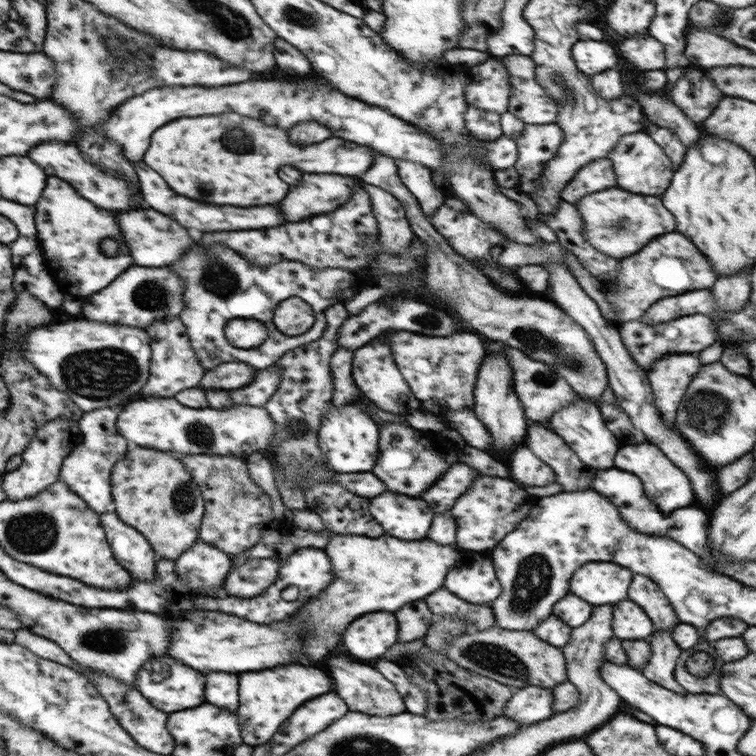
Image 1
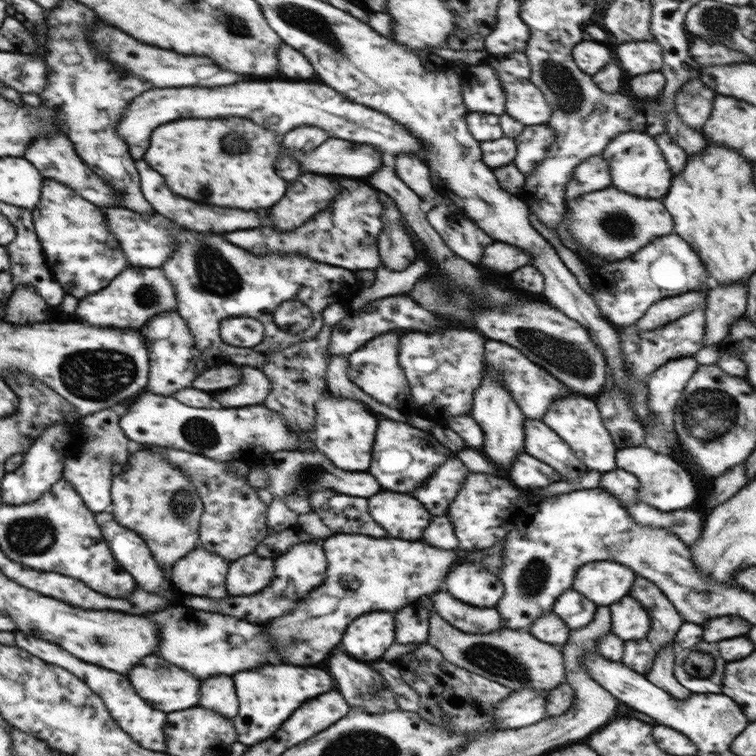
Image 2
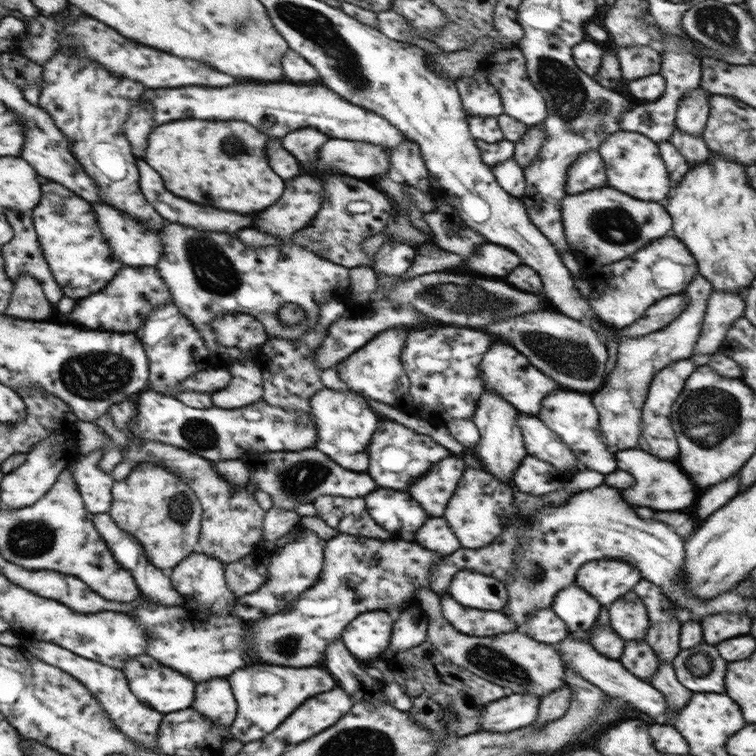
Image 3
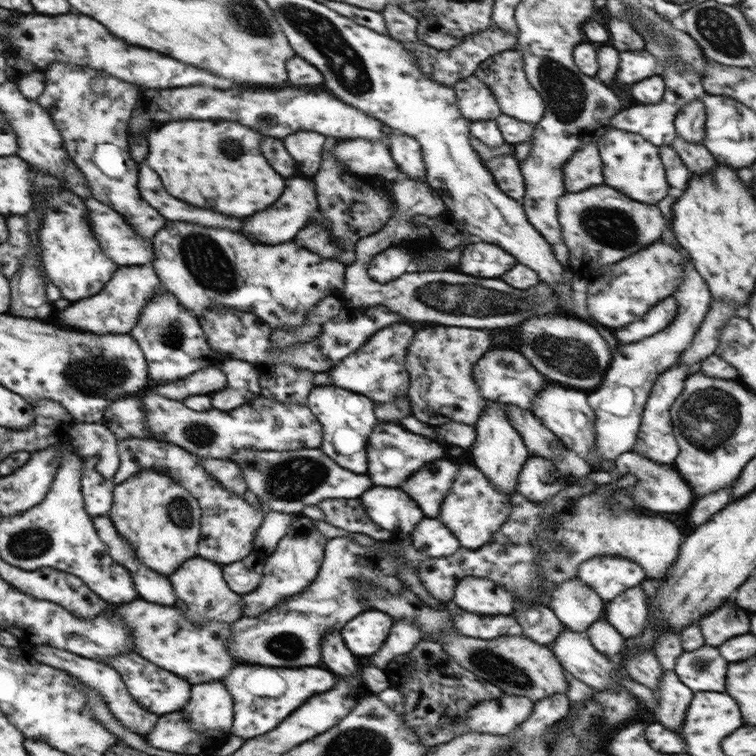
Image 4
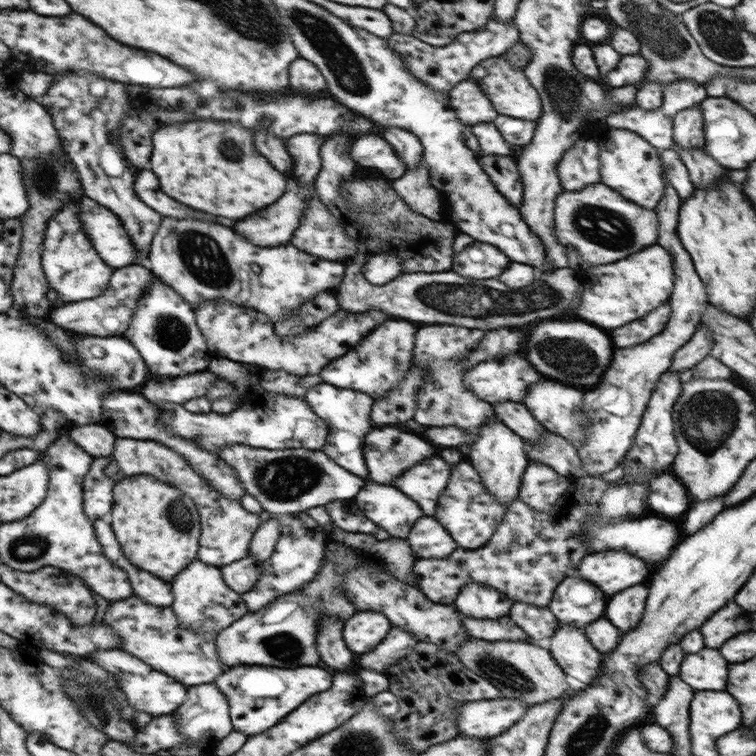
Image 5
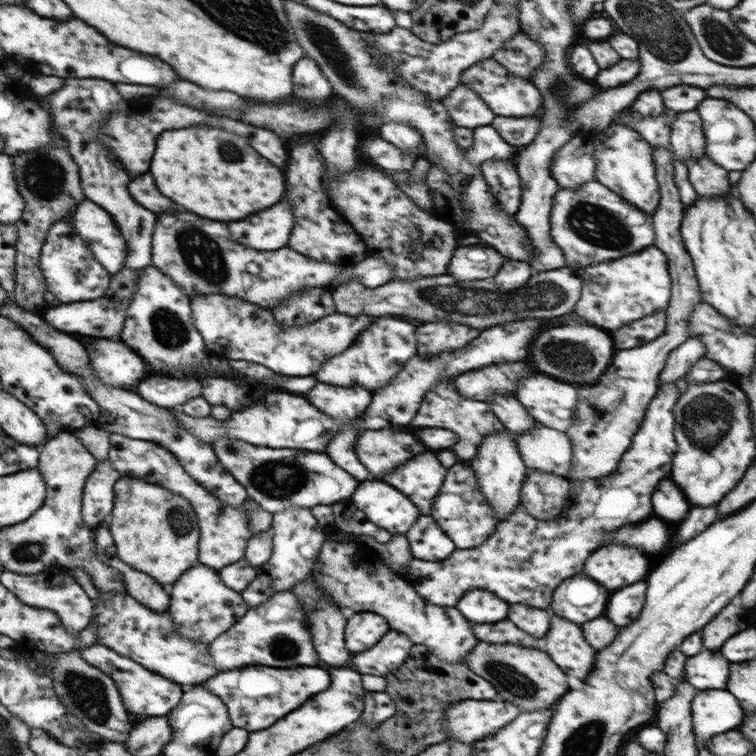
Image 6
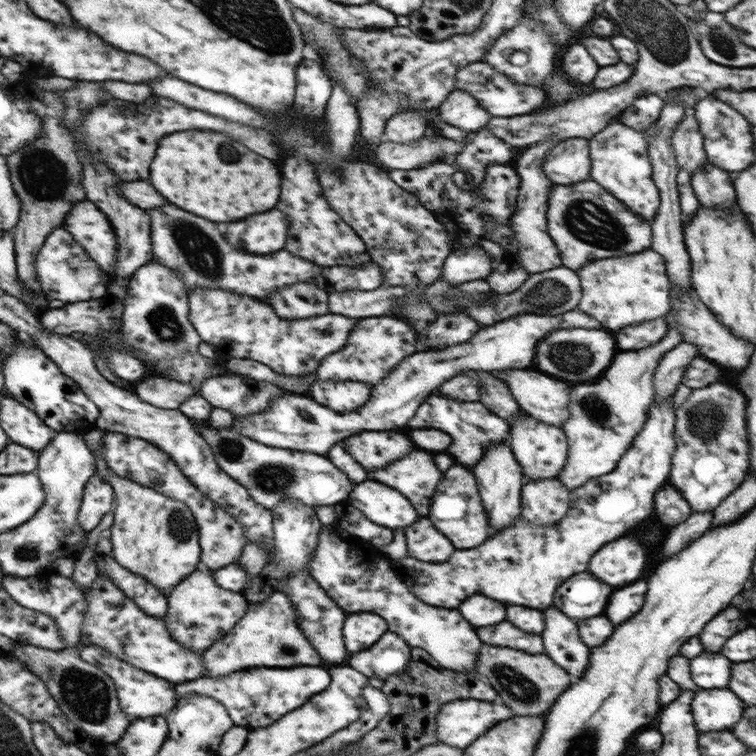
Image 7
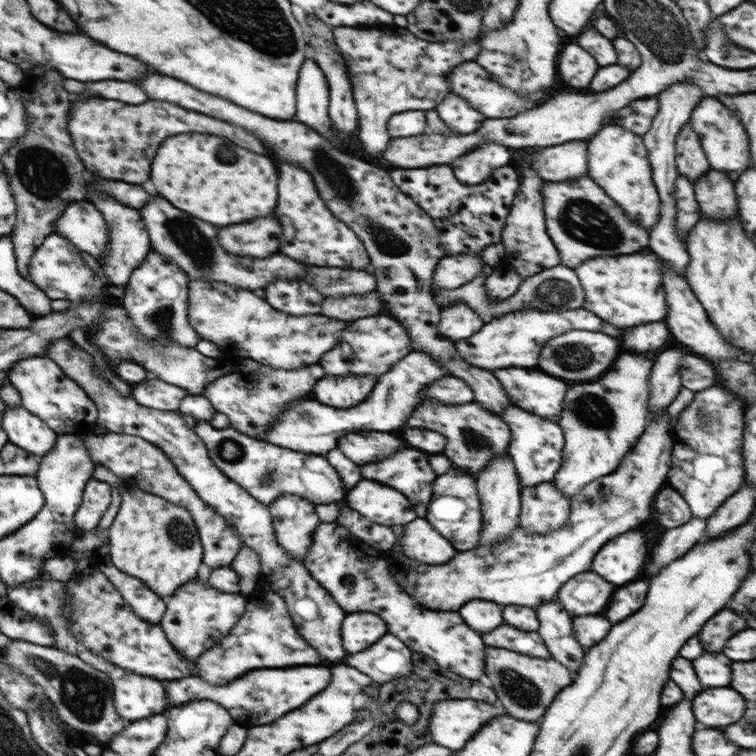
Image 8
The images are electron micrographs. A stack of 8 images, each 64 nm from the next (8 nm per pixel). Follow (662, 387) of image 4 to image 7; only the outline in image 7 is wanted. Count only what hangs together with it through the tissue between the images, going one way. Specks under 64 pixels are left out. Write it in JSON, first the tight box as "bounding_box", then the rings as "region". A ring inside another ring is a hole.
{"bounding_box":[404,397,676,611],"region":[[[672,397],[652,403],[644,427],[634,437],[632,446],[622,455],[617,467],[572,490],[570,509],[558,523],[535,528],[534,524],[528,524],[518,515],[518,520],[514,519],[514,523],[500,529],[498,534],[493,534],[477,547],[455,549],[448,562],[430,564],[412,560],[414,566],[408,566],[404,560],[404,582],[410,584],[410,590],[420,600],[438,608],[457,609],[466,596],[476,592],[507,605],[522,605],[541,611],[553,606],[558,587],[571,576],[588,570],[594,553],[622,537],[628,528],[646,520],[654,512],[654,496],[668,483],[671,458],[676,450],[675,420]]]}

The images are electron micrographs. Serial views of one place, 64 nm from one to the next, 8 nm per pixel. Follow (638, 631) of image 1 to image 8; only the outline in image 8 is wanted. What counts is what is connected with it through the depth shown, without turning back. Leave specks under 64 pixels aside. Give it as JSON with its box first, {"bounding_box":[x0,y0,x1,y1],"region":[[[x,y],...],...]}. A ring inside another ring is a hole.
{"bounding_box":[603,578,648,624],"region":[[[639,578],[636,582],[633,581],[632,583],[616,588],[603,615],[612,624],[616,624],[638,612],[645,602],[648,585],[648,581]]]}

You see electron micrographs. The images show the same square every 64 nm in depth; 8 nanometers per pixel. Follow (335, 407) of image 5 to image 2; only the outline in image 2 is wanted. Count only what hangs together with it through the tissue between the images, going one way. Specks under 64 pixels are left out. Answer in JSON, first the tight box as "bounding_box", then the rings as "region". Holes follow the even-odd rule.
{"bounding_box":[314,392,380,472],"region":[[[328,392],[322,400],[316,402],[314,445],[340,470],[366,472],[372,462],[372,444],[380,418],[360,400],[336,398]]]}

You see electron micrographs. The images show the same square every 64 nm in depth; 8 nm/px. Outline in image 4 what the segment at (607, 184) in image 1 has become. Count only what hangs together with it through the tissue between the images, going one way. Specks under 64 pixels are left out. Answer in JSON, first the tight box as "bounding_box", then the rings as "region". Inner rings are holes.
{"bounding_box":[562,144,604,192],"region":[[[597,144],[580,146],[562,168],[565,192],[582,192],[587,188],[604,184],[602,159]]]}

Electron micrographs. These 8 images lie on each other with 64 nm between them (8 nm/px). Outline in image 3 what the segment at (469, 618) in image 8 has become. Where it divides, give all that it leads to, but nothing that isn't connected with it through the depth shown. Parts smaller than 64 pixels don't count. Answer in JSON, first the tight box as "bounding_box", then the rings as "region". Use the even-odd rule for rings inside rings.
{"bounding_box":[448,570,508,611],"region":[[[460,570],[454,574],[448,595],[462,606],[483,611],[502,610],[508,600],[504,582],[471,570]]]}

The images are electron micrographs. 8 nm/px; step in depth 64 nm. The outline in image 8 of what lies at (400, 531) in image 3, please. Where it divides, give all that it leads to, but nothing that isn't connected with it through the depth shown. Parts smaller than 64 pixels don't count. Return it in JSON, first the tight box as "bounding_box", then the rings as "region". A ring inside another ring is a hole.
{"bounding_box":[346,480,418,526],"region":[[[374,480],[358,482],[348,492],[346,500],[350,508],[358,510],[362,516],[366,516],[376,524],[396,526],[396,524],[408,524],[418,518],[406,496]]]}

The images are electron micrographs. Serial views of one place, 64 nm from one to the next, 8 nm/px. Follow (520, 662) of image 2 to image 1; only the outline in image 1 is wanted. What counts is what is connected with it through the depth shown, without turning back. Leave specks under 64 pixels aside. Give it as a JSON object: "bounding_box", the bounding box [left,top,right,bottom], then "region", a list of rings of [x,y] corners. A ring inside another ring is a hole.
{"bounding_box":[446,626,567,689],"region":[[[498,626],[478,632],[460,634],[448,644],[446,656],[458,666],[498,681],[511,688],[528,685],[553,689],[567,681],[562,650],[546,644],[533,631],[510,631]]]}

